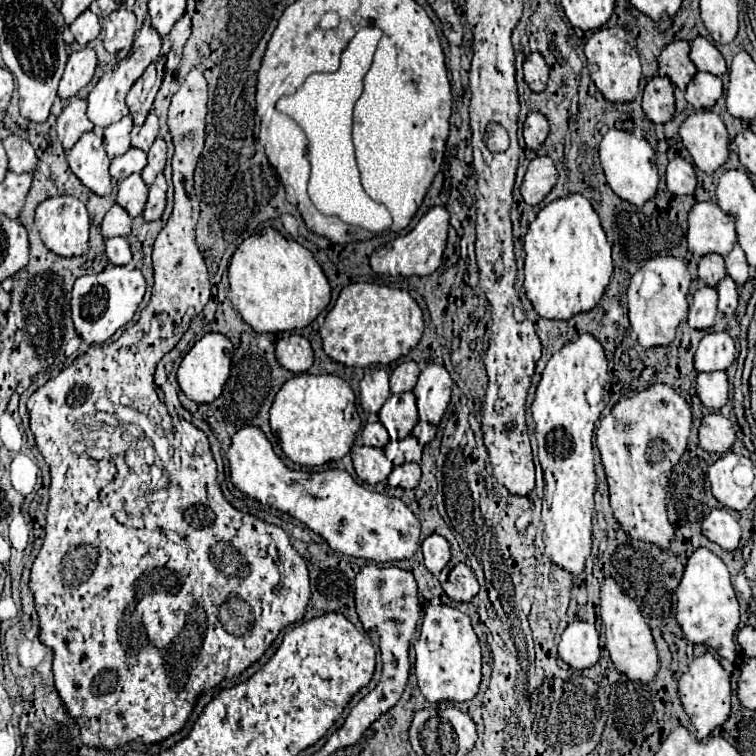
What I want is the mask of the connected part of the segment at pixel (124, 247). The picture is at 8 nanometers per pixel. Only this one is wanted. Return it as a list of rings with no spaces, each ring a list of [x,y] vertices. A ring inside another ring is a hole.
[[[109,237],[105,241],[107,259],[113,265],[129,265],[131,263],[131,247],[127,237]]]

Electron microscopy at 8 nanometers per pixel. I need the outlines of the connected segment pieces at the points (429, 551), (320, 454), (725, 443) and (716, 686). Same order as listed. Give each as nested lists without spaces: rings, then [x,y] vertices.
[[[429,535],[421,543],[421,549],[423,549],[423,555],[425,555],[425,567],[433,575],[439,575],[441,569],[449,563],[449,557],[451,557],[449,543],[441,535]]]
[[[299,373],[289,379],[277,393],[269,417],[271,429],[279,435],[283,453],[299,465],[317,467],[327,461],[341,459],[349,453],[361,419],[355,407],[355,393],[337,375]]]
[[[709,413],[701,419],[699,447],[709,453],[725,453],[735,443],[733,423],[721,413]]]
[[[709,651],[691,661],[689,669],[679,679],[679,697],[685,707],[685,713],[691,719],[691,725],[697,731],[697,739],[707,737],[715,727],[727,721],[729,711],[731,711],[729,695],[731,695],[729,673],[719,665],[719,661]]]

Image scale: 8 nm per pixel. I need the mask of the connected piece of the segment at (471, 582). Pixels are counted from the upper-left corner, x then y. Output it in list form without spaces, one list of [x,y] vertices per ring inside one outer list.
[[[457,563],[451,569],[451,573],[449,573],[447,583],[443,585],[443,589],[445,589],[445,593],[453,601],[467,603],[467,601],[471,601],[479,593],[479,583],[475,579],[475,573],[465,563]]]

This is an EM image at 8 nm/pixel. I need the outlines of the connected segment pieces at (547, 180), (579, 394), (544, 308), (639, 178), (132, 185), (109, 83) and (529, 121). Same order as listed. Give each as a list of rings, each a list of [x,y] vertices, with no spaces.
[[[537,155],[525,173],[523,185],[521,185],[521,195],[525,203],[537,205],[545,199],[545,195],[553,189],[557,181],[557,169],[553,161],[547,155]]]
[[[583,333],[575,341],[557,351],[537,385],[531,405],[535,435],[539,441],[539,461],[545,475],[543,497],[543,525],[545,525],[545,553],[549,559],[573,575],[583,571],[585,559],[591,553],[591,513],[595,493],[595,465],[593,465],[593,429],[605,407],[601,393],[589,395],[595,383],[609,381],[607,357],[603,345],[591,335]]]
[[[571,193],[567,197],[555,199],[549,205],[545,205],[535,221],[529,225],[529,231],[525,235],[525,281],[523,289],[527,293],[527,299],[533,303],[535,311],[545,319],[571,319],[573,315],[581,311],[593,309],[603,291],[609,285],[609,279],[613,275],[613,263],[611,263],[611,245],[607,243],[605,231],[599,223],[599,215],[591,207],[589,199],[585,199],[579,193]]]
[[[609,129],[605,137],[599,143],[599,159],[601,167],[605,171],[609,187],[625,201],[633,205],[643,205],[657,193],[657,183],[659,183],[659,173],[657,173],[657,161],[655,161],[655,151],[645,139],[637,139],[629,131],[621,129]]]
[[[139,173],[129,175],[119,183],[119,193],[117,193],[117,203],[131,215],[137,217],[143,213],[145,203],[147,203],[147,185],[141,179]]]
[[[147,17],[147,21],[143,23],[141,31],[137,33],[137,37],[135,37],[135,41],[133,41],[131,53],[129,53],[123,61],[119,61],[111,71],[107,71],[107,73],[95,83],[95,87],[91,89],[91,93],[89,93],[89,97],[87,97],[87,117],[89,117],[89,121],[91,121],[95,127],[101,127],[101,129],[103,129],[103,127],[107,127],[107,125],[123,119],[125,115],[129,115],[129,109],[127,109],[127,105],[125,105],[125,95],[127,95],[127,91],[133,87],[133,83],[143,75],[143,71],[145,71],[153,61],[159,59],[159,49],[161,49],[161,35],[157,33],[157,29],[151,25],[151,21],[149,21],[149,17]]]
[[[531,111],[523,123],[523,137],[529,149],[539,149],[545,141],[549,133],[549,123],[547,117],[543,117],[543,113],[535,113]]]

